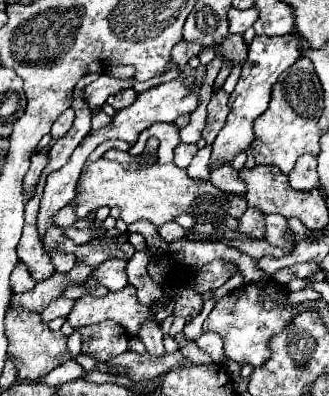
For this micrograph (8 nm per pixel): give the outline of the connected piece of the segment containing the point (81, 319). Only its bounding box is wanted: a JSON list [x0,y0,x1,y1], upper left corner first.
[66,284,154,336]

